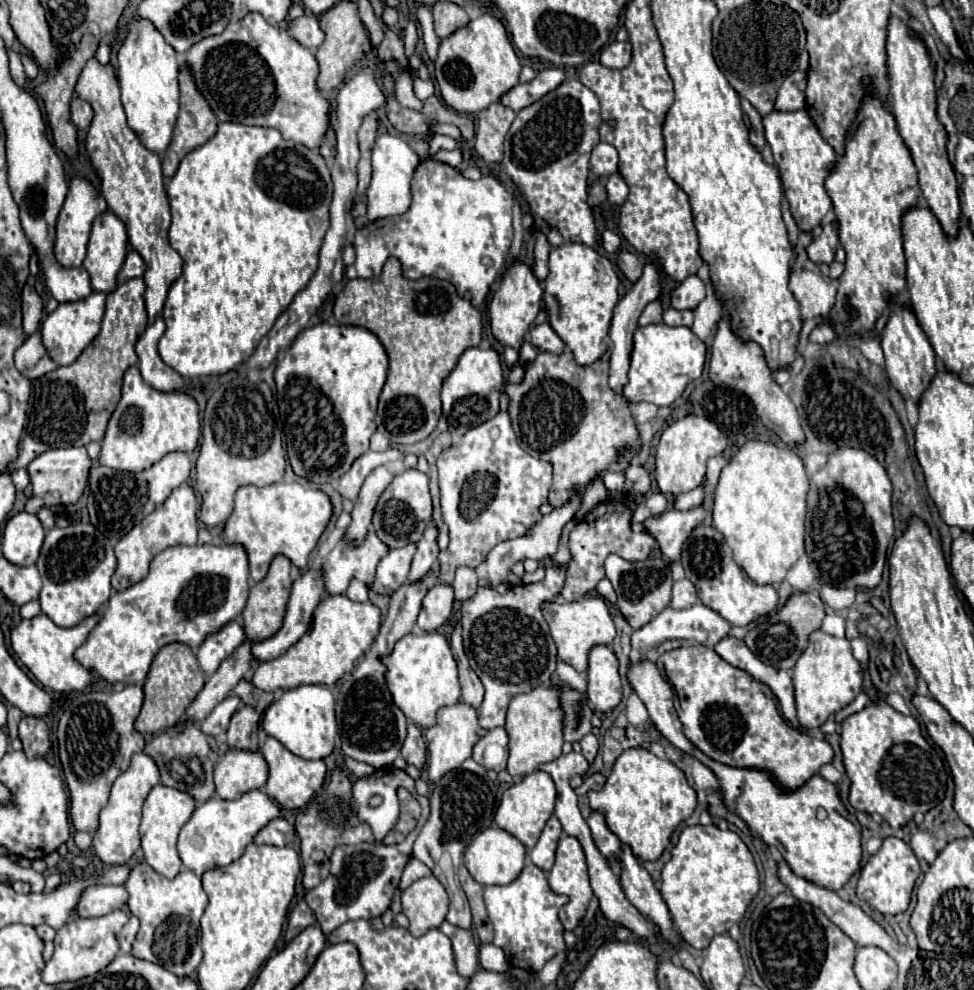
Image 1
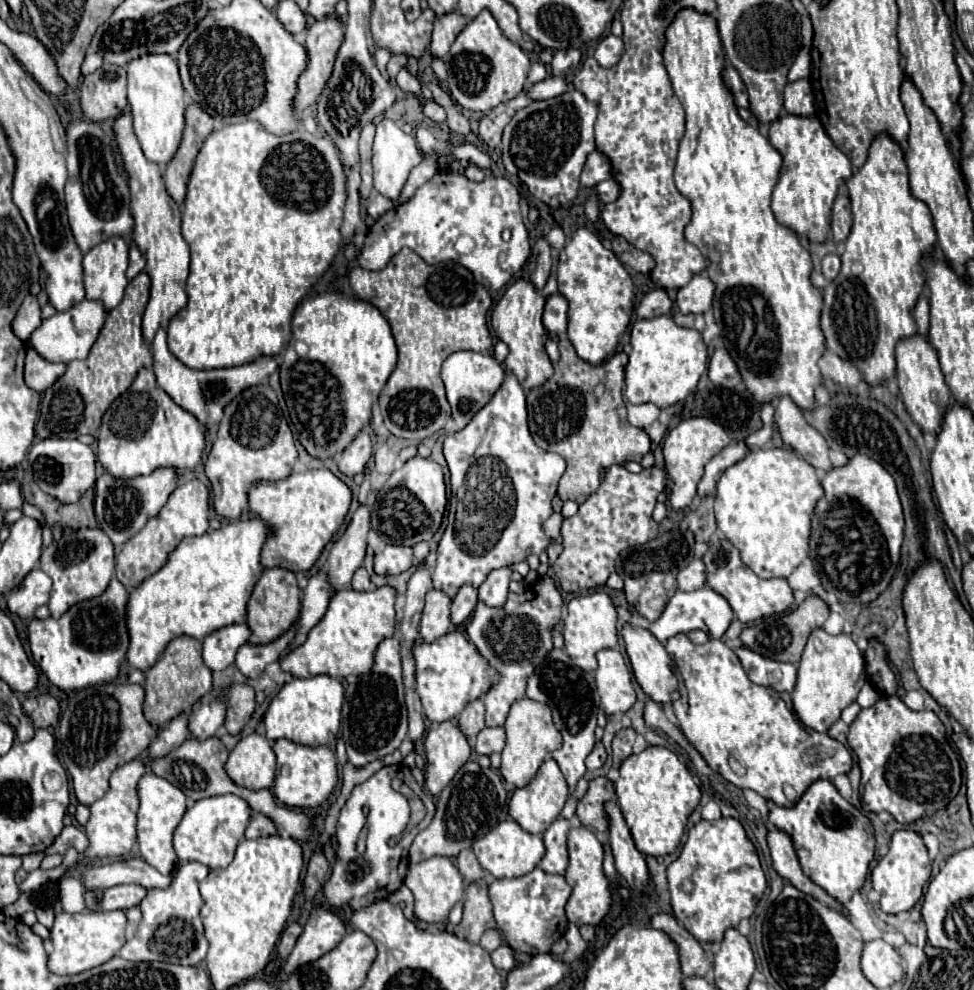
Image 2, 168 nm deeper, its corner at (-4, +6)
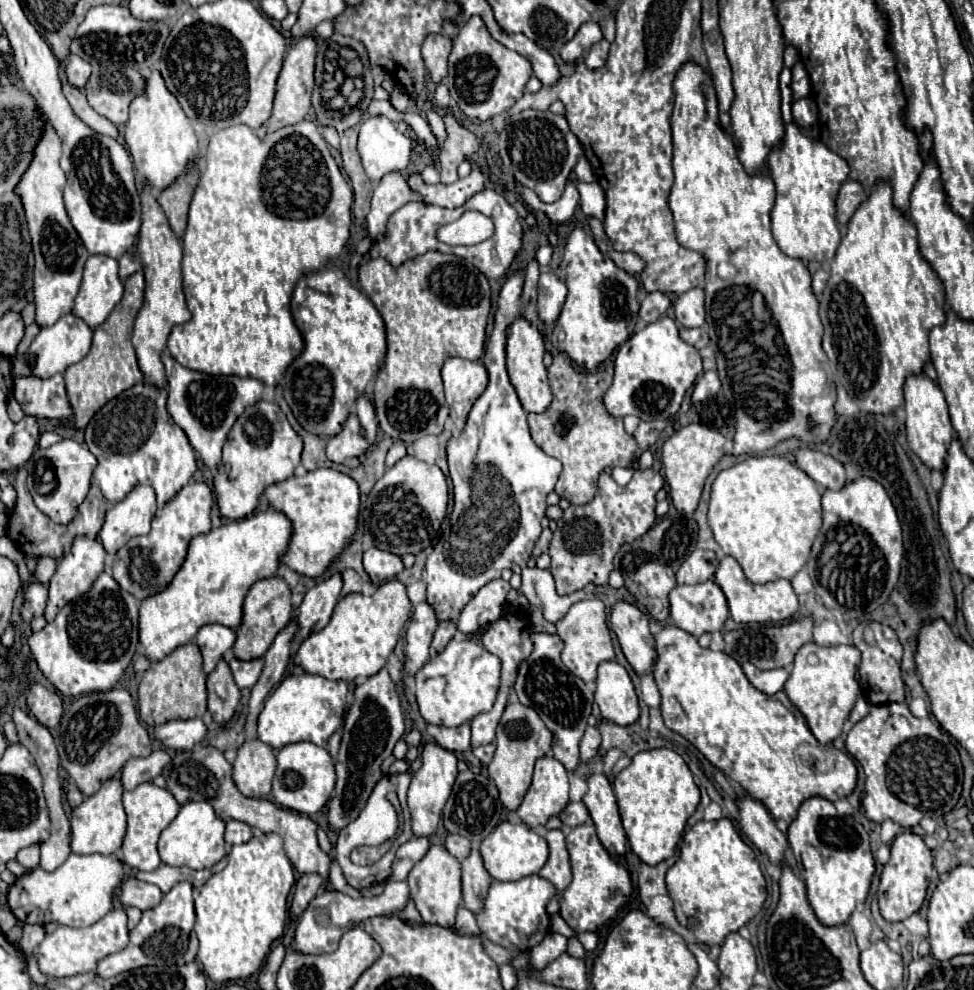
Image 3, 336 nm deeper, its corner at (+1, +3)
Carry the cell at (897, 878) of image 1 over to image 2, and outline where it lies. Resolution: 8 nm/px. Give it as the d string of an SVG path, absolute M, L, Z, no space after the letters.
M900 829L892 835L888 853L878 861L878 865L872 869L872 887L880 893L880 907L884 913L900 913L910 911L916 901L922 897L924 885L930 879L930 857L922 843L922 837L916 831Z

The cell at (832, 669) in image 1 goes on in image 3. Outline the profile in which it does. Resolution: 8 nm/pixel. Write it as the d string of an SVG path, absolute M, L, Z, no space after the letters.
M805 644L793 662L789 680L785 682L785 694L803 712L807 724L821 744L831 744L841 736L843 724L855 706L859 696L859 682L855 680L861 652L855 646L821 648L817 644Z

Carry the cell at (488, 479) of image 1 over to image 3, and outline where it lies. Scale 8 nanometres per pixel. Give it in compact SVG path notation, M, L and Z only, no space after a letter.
M515 270L511 276L507 276L499 300L497 300L497 312L495 312L495 326L487 340L483 364L489 374L489 386L485 392L477 398L473 404L473 410L469 414L469 420L463 428L463 432L449 440L447 444L447 460L449 460L449 472L453 480L453 500L455 508L451 512L451 530L447 538L441 538L427 558L425 566L425 582L427 582L427 604L435 610L435 616L439 622L443 620L457 620L465 604L491 580L501 578L501 572L511 566L527 566L527 560L531 558L531 550L541 534L541 520L545 516L545 498L555 488L557 478L561 474L561 462L553 456L547 456L531 438L529 426L527 426L527 414L521 408L521 402L517 400L517 392L513 392L513 386L509 384L507 368L505 368L505 344L507 344L507 330L519 318L521 314L521 292L523 292L523 270Z

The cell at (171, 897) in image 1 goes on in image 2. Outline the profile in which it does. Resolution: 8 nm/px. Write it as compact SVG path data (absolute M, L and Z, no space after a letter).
M188 861L176 869L170 887L148 889L146 897L140 903L142 919L138 931L134 939L120 949L120 957L128 961L166 961L178 965L198 965L206 957L208 949L200 921L200 909L204 905L204 899L198 891L198 883L209 872L208 867L196 861Z

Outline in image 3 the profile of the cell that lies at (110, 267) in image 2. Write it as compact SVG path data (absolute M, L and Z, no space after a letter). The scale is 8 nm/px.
M89 256L73 314L95 330L107 320L115 304L121 300L121 294L123 282L117 274L117 260L109 256Z

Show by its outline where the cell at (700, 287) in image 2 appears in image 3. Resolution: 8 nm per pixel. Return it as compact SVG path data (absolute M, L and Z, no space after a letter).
M693 288L685 294L681 294L675 302L675 316L677 324L683 328L697 328L705 324L705 306L703 306L703 290Z

